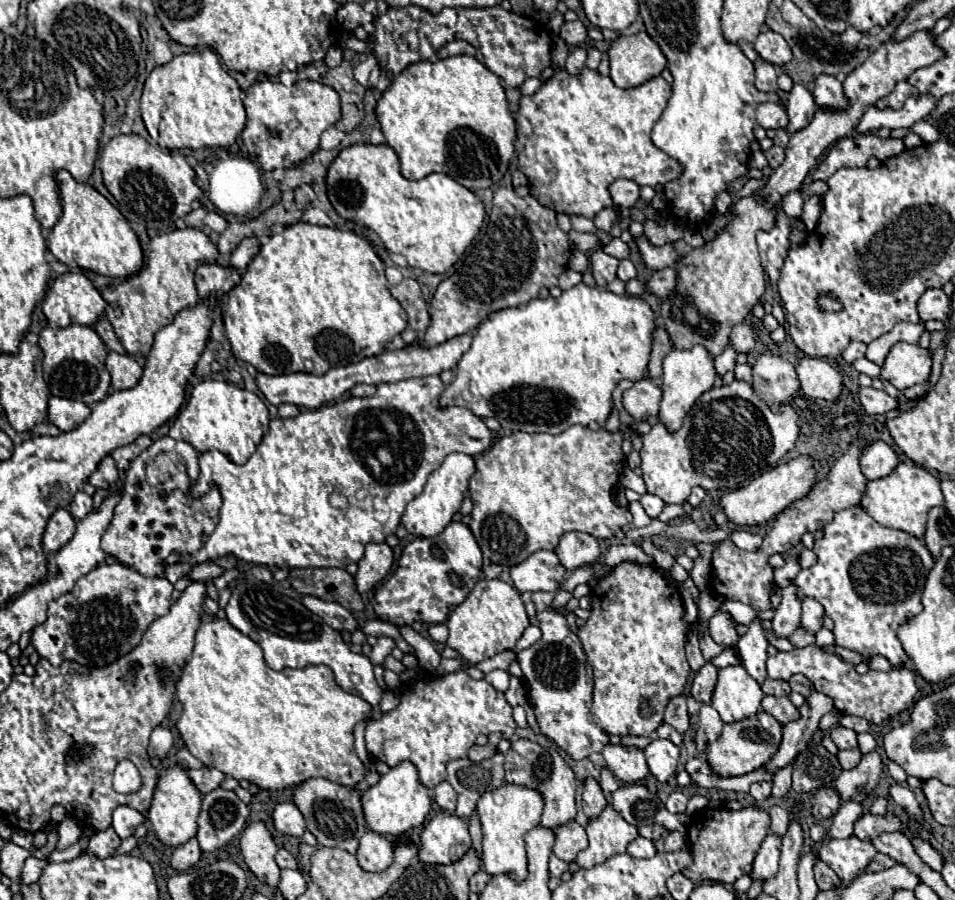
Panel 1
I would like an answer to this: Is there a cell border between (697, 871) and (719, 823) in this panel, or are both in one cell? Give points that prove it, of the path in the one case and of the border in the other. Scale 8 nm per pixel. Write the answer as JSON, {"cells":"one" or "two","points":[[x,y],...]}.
{"cells":"one","points":[[718,851]]}

